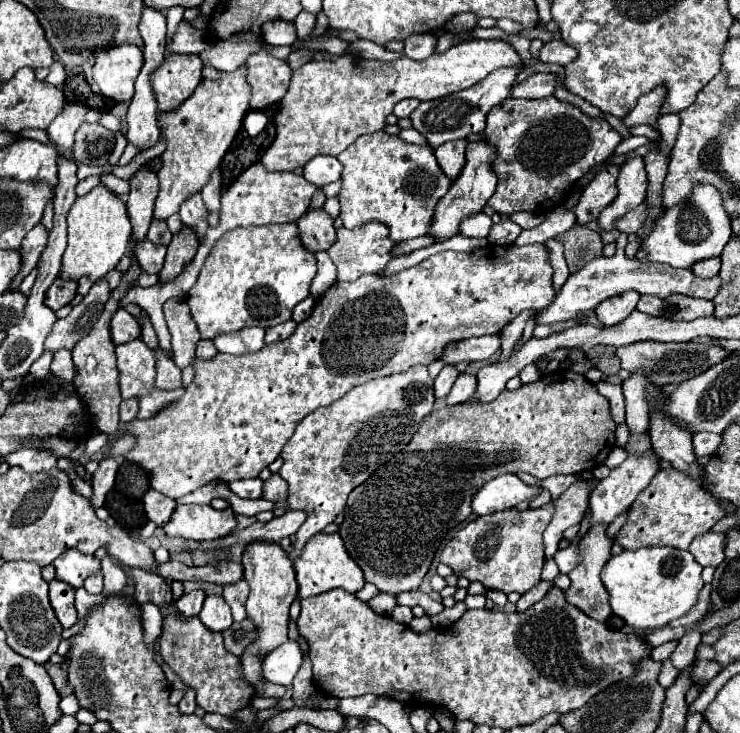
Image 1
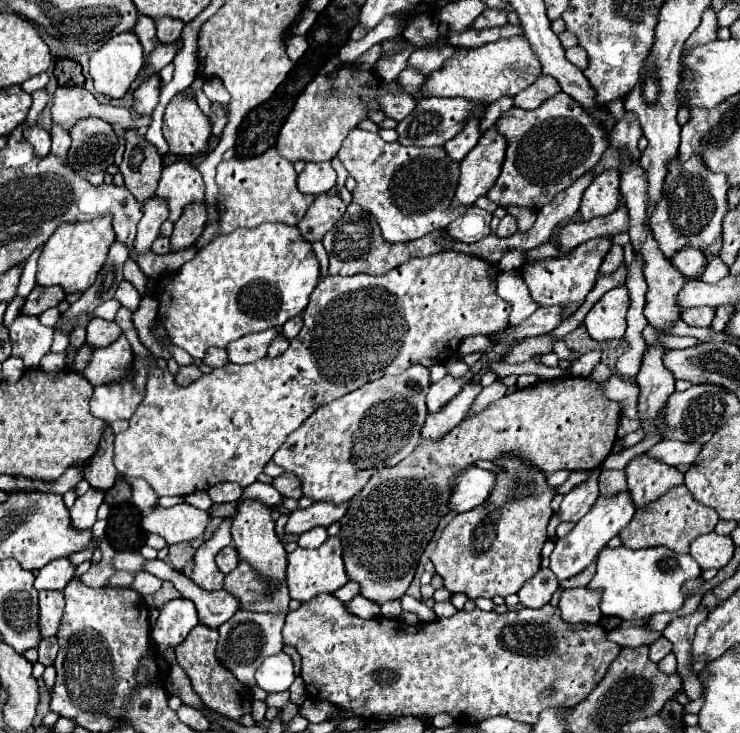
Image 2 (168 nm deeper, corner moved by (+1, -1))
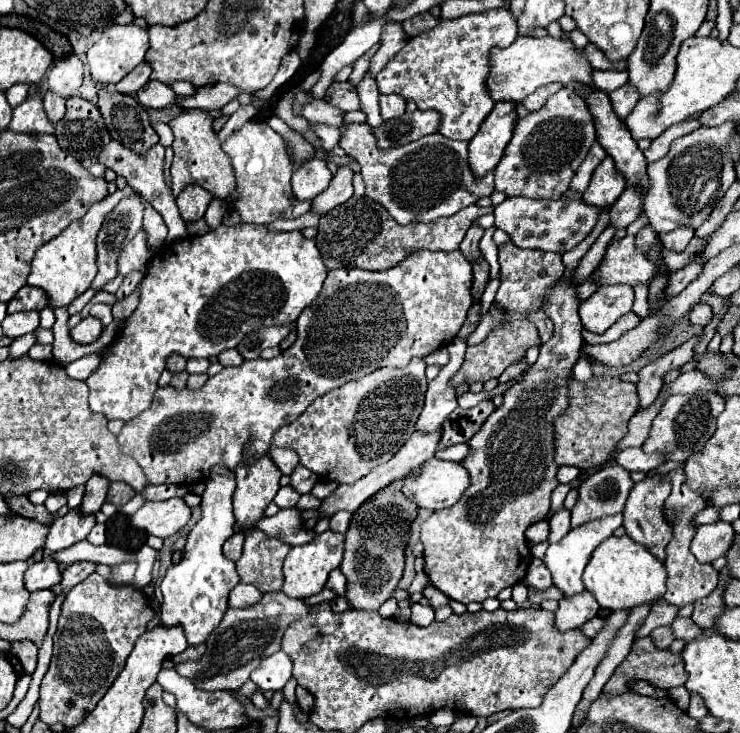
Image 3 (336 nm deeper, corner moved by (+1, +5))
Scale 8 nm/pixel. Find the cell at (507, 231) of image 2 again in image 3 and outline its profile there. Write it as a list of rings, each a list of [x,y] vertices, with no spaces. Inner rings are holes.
[[[506,197],[494,207],[496,227],[506,231],[516,247],[542,249],[554,253],[566,253],[574,249],[596,225],[600,209],[584,203],[582,199],[528,199],[528,197]]]

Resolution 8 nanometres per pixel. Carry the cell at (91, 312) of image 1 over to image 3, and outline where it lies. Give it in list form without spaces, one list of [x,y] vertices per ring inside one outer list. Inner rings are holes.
[[[138,195],[124,197],[104,219],[102,229],[96,237],[98,243],[98,275],[92,283],[92,289],[100,291],[104,283],[114,279],[118,275],[116,263],[118,255],[122,253],[122,245],[128,245],[128,241],[140,231],[142,227],[142,215],[144,205]]]

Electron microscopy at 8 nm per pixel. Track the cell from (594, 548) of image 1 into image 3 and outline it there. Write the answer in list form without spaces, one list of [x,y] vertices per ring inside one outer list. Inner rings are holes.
[[[584,591],[582,595],[574,595],[574,599],[560,599],[560,607],[554,613],[554,625],[558,631],[578,629],[598,613],[596,599]]]

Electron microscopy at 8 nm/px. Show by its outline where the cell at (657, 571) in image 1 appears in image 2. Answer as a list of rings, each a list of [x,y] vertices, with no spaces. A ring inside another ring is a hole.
[[[604,547],[598,555],[598,569],[590,581],[590,589],[602,589],[600,609],[604,615],[614,615],[620,619],[650,619],[656,613],[680,611],[686,595],[682,591],[686,581],[700,577],[702,569],[690,555],[678,555],[666,547],[648,549],[628,549],[628,547]]]

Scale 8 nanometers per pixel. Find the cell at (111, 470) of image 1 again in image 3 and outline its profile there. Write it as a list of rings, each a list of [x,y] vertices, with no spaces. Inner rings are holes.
[[[70,509],[70,513],[66,513],[64,517],[56,519],[50,525],[44,549],[60,551],[60,549],[66,549],[66,547],[86,539],[86,535],[94,527],[94,523],[96,523],[94,515],[90,515],[90,519],[78,519],[78,509]]]

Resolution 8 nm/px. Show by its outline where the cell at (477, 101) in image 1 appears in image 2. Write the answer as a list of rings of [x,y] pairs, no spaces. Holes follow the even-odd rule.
[[[422,97],[416,105],[416,109],[398,123],[398,143],[402,145],[420,145],[420,147],[442,147],[446,145],[452,137],[456,137],[468,123],[470,117],[482,119],[486,113],[486,105],[482,101],[470,101],[464,97]]]

